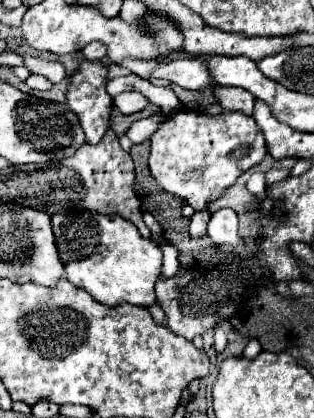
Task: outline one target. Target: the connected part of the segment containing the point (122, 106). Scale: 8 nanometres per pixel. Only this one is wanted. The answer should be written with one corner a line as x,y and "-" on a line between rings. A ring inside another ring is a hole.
127,91
127,93
121,93
115,97
115,107
123,113
123,115
131,115
131,113
137,113
141,111
143,107
147,105
147,99
137,93
137,91

